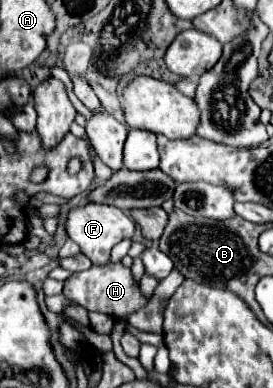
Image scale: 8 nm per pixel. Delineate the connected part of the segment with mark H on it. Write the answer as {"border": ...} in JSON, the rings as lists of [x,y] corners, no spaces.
{"border":[[[109,263],[105,267],[93,265],[87,271],[73,273],[65,281],[63,295],[69,297],[69,299],[73,299],[75,303],[79,303],[81,307],[85,307],[87,311],[105,313],[105,315],[111,315],[113,319],[127,319],[131,313],[143,309],[147,305],[147,301],[149,301],[149,297],[145,297],[141,293],[139,283],[135,281],[131,269],[125,267],[125,265],[121,265],[121,263]]]}

